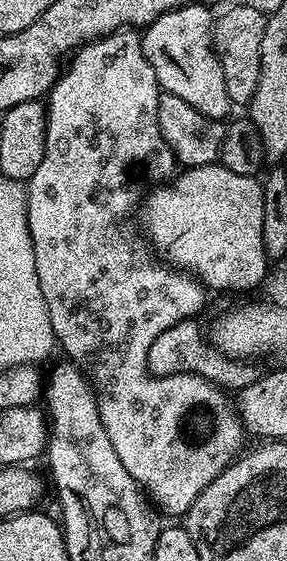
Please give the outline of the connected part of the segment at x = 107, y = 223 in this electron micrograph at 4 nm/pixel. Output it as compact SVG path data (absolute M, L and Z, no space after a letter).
M134 28L118 29L104 37L99 37L89 44L81 46L70 54L65 68L60 72L54 87L45 101L47 111L47 130L45 131L45 155L41 159L41 167L33 171L27 186L27 219L29 221L29 235L33 243L33 259L37 279L41 283L41 295L45 295L45 307L49 307L49 323L53 323L53 335L58 348L64 349L66 356L78 365L87 374L92 389L95 390L95 402L99 408L99 418L105 427L105 435L109 435L109 443L113 443L113 451L117 451L117 459L125 466L125 471L133 475L140 489L147 494L152 506L156 510L164 509L167 513L186 514L187 508L225 471L232 461L240 456L244 448L243 437L245 430L239 412L229 396L228 390L219 389L203 377L194 377L188 373L169 375L168 377L154 377L147 366L149 347L153 347L153 339L161 335L169 327L179 321L194 318L195 313L203 309L203 304L209 296L208 290L198 277L181 269L176 269L164 263L153 252L150 244L142 236L127 237L127 229L123 224L127 216L134 214L140 208L141 198L144 196L143 181L163 183L176 172L177 162L169 143L165 143L165 135L161 135L161 123L157 123L157 103L161 90L157 83L157 75L153 75L153 67L149 67L149 59L143 54L143 38Z

